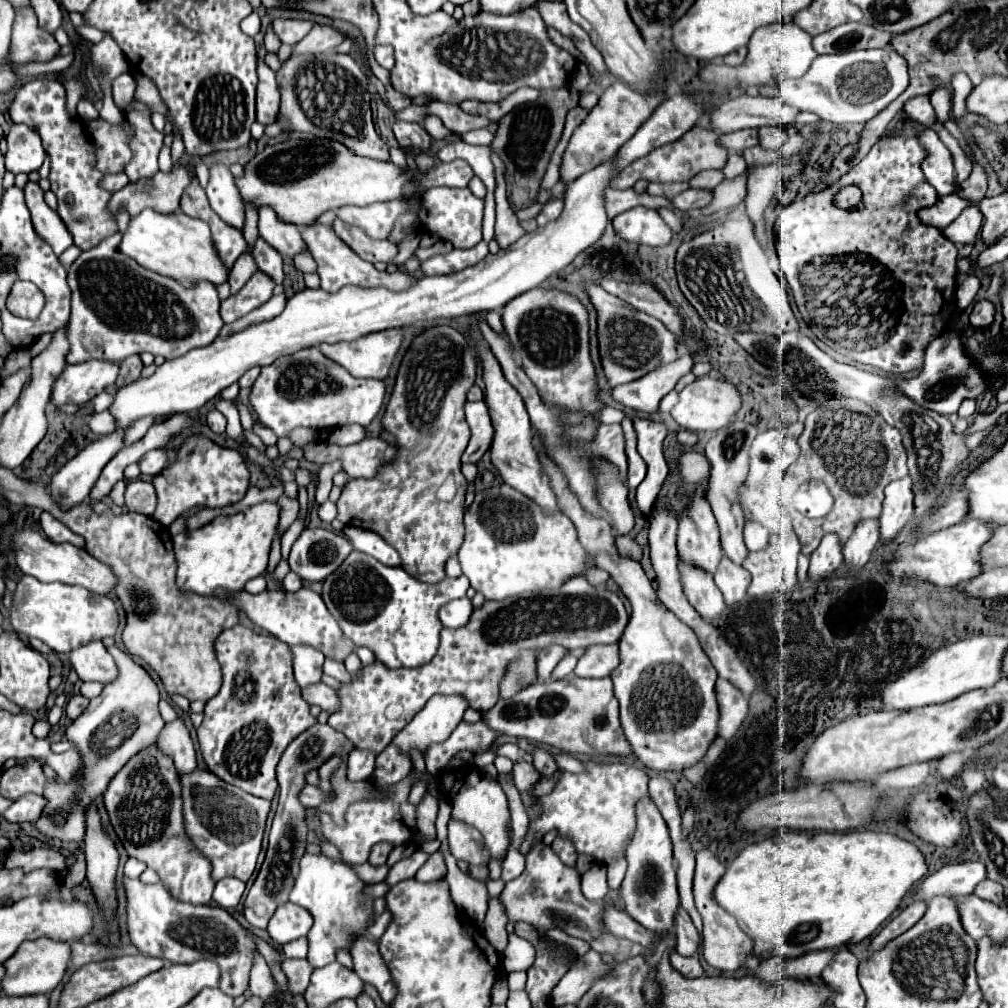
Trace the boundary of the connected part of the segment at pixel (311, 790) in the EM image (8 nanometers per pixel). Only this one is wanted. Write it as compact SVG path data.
M309 784L303 786L299 798L301 798L301 804L303 804L305 808L315 808L315 806L319 806L319 804L323 802L323 794L321 794L321 790L315 788L315 786L309 786Z

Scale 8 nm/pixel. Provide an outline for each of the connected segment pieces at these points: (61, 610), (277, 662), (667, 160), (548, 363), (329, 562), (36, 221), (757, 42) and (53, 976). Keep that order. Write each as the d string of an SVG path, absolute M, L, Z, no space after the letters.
M23 576L17 582L13 602L7 610L9 610L9 622L17 634L39 638L59 654L69 654L71 650L91 640L113 636L119 626L119 614L111 598L99 594L95 598L89 590L81 586L69 586L61 582L45 584L33 576Z
M233 626L223 630L215 640L215 654L221 664L223 684L221 690L205 704L205 718L197 728L201 756L207 768L217 774L221 780L265 800L271 800L277 790L275 768L287 748L287 744L313 726L317 720L309 714L309 704L301 698L301 688L293 678L291 652L281 640L265 634L257 634L245 626Z
M695 126L677 142L655 148L647 156L629 164L621 172L621 176L613 182L613 188L621 188L621 190L631 188L641 178L647 178L649 182L685 182L703 170L709 170L709 168L721 170L725 166L725 162L727 162L727 150L717 144L717 134L711 130L703 130L701 126Z
M533 288L529 294L513 298L503 308L503 324L509 342L519 352L525 374L537 386L541 398L547 404L559 404L569 408L565 418L565 430L571 440L587 440L593 436L599 424L589 414L601 410L601 402L595 392L595 368L589 358L589 322L587 310L579 300L559 290Z
M305 528L291 548L291 570L303 580L323 582L349 556L353 546L345 536L325 528Z
M27 182L25 200L27 200L27 208L31 212L31 220L37 234L53 248L57 256L61 256L73 244L73 238L65 228L65 224L61 222L61 218L55 214L55 210L51 210L45 204L43 190L39 188L37 182Z
M777 22L777 24L769 24L769 26L759 26L751 40L749 40L749 54L745 64L731 68L731 66L723 66L723 64L707 64L701 70L701 78L709 84L713 84L719 90L733 90L739 86L747 86L747 84L757 84L757 86L767 86L767 84L777 84L779 80L785 78L801 78L809 66L813 64L813 58L817 58L819 54L813 50L813 38L809 34L805 34L797 24L789 22Z
M37 938L33 942L23 942L17 948L17 954L5 962L7 974L1 982L1 990L9 996L27 996L27 994L49 994L63 980L67 966L71 962L71 946L67 942L53 942L51 938Z

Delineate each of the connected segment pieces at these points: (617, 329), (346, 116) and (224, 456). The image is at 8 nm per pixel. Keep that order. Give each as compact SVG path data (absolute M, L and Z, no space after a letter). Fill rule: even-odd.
M585 284L585 292L597 310L597 338L599 338L599 358L609 386L633 382L647 372L677 360L675 336L657 318L635 310L621 298L605 292L597 284Z
M349 54L291 56L281 64L277 82L281 92L281 116L291 124L291 130L337 140L361 156L389 160L389 146L379 138L371 120L369 80L363 66Z
M189 434L183 438L177 460L153 478L153 486L157 490L157 508L153 518L168 527L184 508L195 508L195 506L219 508L219 506L229 506L239 498L243 498L249 488L247 460L237 450L221 448L213 444L209 438Z

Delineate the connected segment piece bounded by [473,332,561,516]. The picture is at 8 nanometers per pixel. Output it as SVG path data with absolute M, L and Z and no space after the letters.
M473 332L473 340L477 342L479 356L481 356L481 362L483 362L487 406L489 406L491 422L493 422L493 428L495 428L493 446L491 446L491 462L493 462L493 466L497 468L497 472L501 474L505 484L509 484L511 488L519 490L521 494L525 494L533 502L537 502L537 506L541 506L541 510L545 514L551 516L555 512L561 512L561 508L557 506L557 496L553 494L549 476L545 474L545 470L543 470L543 466L541 466L541 462L537 458L537 452L533 448L533 428L529 424L529 414L525 410L521 394L505 380L499 362L491 354L491 350L481 342L477 332Z

